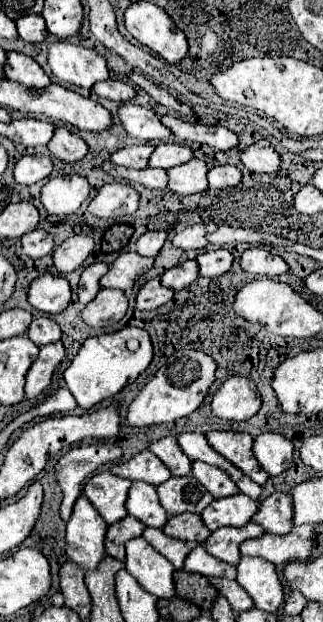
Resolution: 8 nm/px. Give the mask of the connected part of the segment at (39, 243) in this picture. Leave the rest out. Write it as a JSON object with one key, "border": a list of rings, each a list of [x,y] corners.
{"border":[[[34,229],[30,233],[26,233],[22,239],[22,247],[24,247],[24,253],[32,259],[40,259],[48,253],[52,253],[54,249],[54,241],[52,241],[52,235],[42,231],[42,229]]]}

